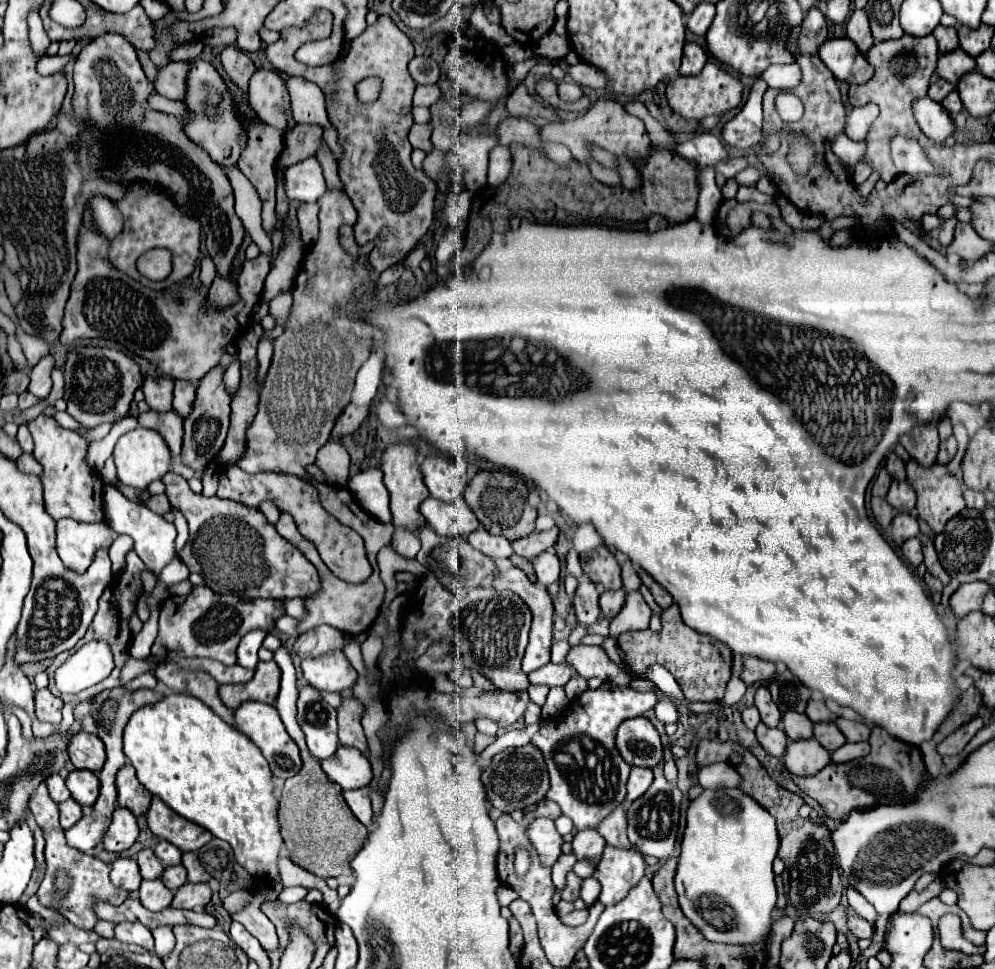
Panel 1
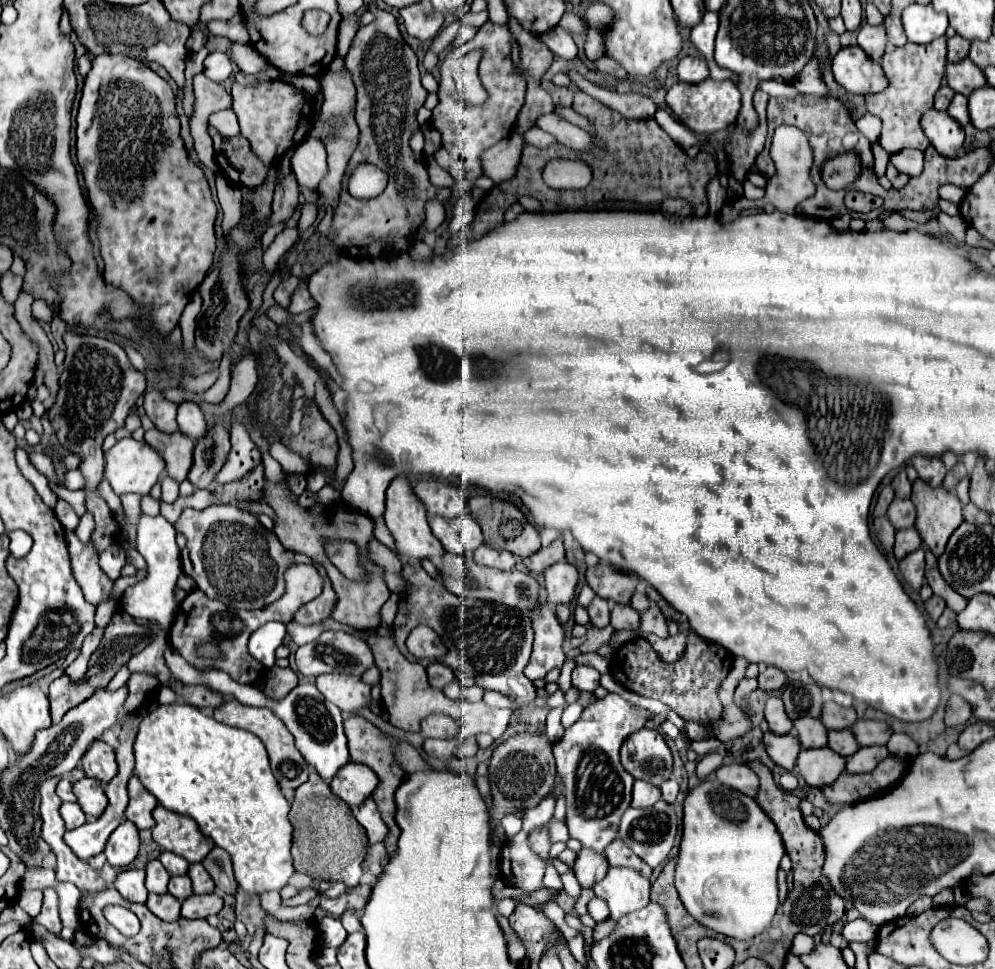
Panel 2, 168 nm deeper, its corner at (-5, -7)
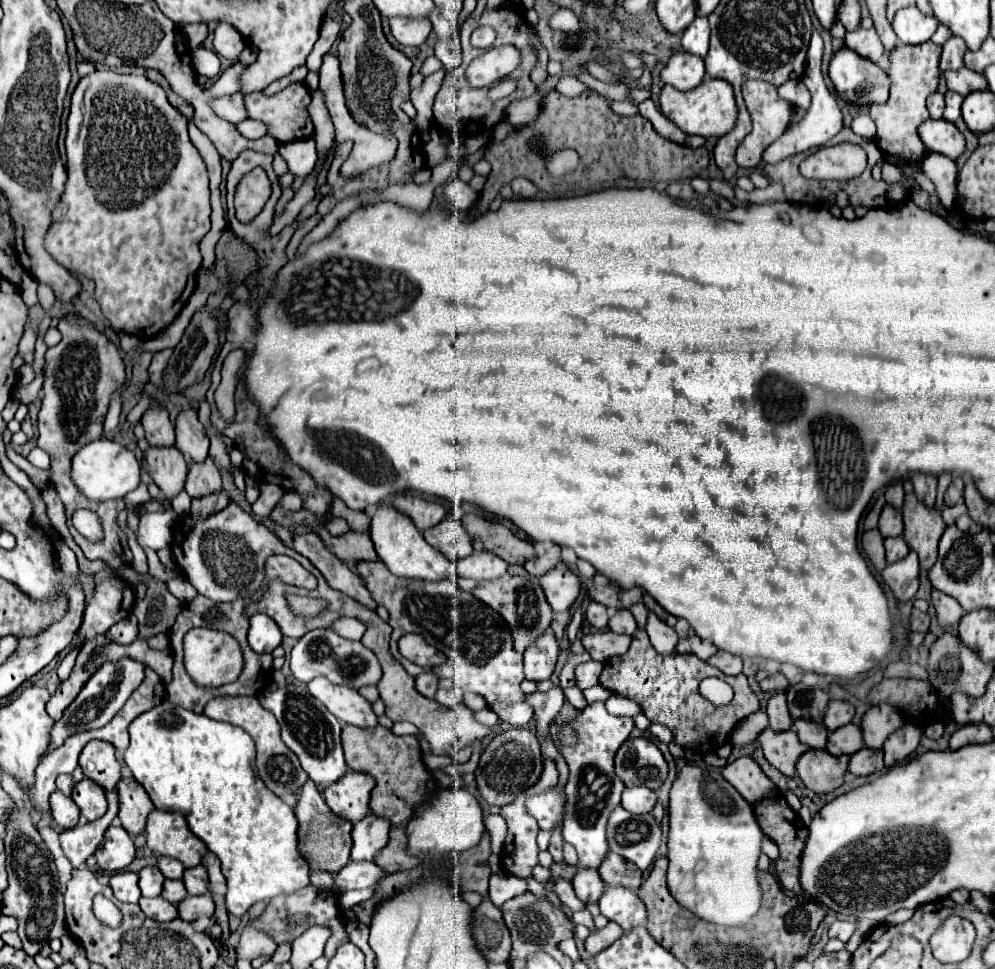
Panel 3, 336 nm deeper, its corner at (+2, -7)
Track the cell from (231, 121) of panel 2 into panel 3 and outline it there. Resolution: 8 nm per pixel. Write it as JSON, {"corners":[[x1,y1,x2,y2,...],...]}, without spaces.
{"corners":[[246,119,246,121,238,123,236,129,238,129,244,137,248,137,248,139,258,139,258,137,262,137,262,135,268,133,268,127,266,127,262,121,254,121,254,119]]}

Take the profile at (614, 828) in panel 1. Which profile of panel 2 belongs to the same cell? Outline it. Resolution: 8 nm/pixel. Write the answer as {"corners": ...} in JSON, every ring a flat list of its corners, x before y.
{"corners":[[617,837,615,841,611,841,611,845,607,845,605,857,607,857,609,865,631,867,631,869,637,869,637,871,643,873,643,875,651,875,651,869,645,865,645,861,639,859,619,837]]}

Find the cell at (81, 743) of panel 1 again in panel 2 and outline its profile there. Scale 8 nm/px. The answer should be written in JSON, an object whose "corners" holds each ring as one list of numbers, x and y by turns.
{"corners":[[93,741,93,745,81,757,81,767,87,777,107,783,117,773,113,747,109,747,103,741]]}

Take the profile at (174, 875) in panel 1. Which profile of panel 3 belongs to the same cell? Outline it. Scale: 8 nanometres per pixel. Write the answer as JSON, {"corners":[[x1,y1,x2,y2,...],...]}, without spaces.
{"corners":[[166,879,164,881,164,889,162,889,162,897,166,901,170,901,172,905,178,905,184,897,186,897,186,887,182,881,172,881,172,879]]}

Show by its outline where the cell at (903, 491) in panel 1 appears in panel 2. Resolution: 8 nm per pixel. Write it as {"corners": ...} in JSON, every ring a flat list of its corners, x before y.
{"corners":[[893,499,887,511,889,521,895,529,907,529,915,525,915,507,911,499]]}

